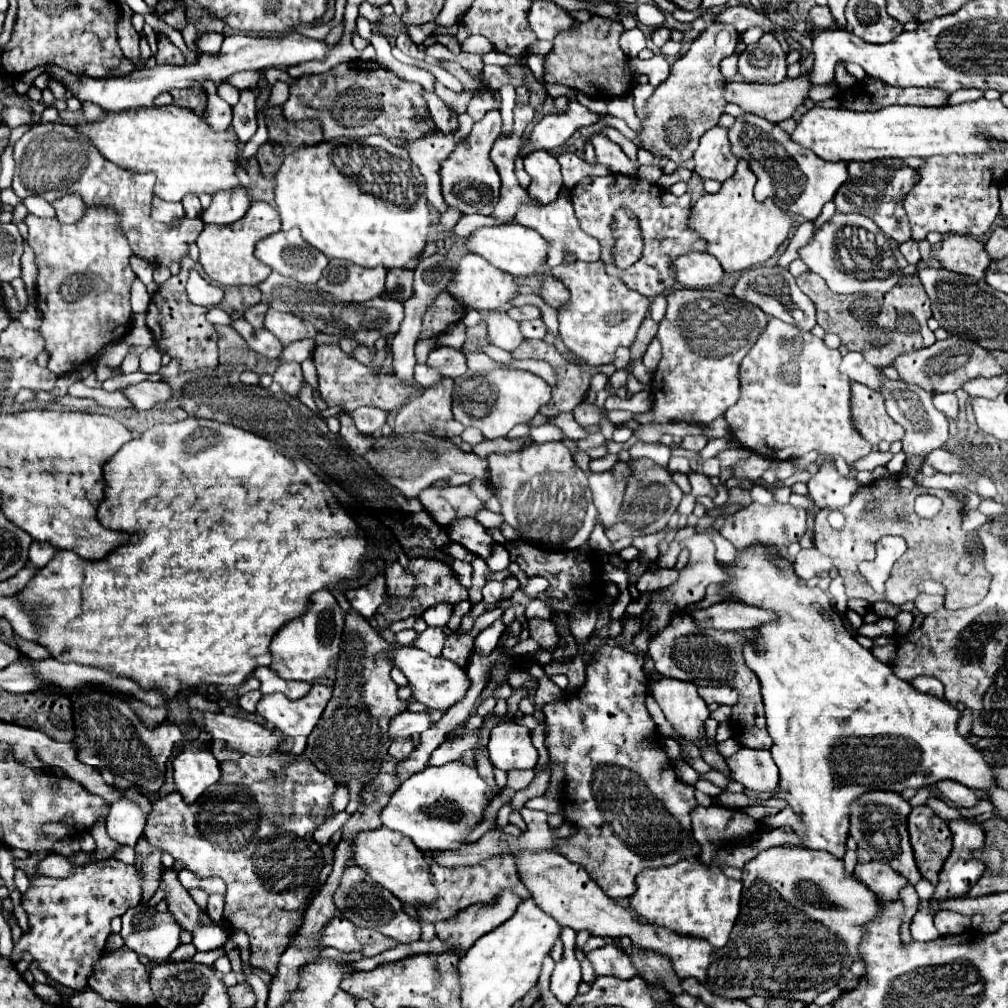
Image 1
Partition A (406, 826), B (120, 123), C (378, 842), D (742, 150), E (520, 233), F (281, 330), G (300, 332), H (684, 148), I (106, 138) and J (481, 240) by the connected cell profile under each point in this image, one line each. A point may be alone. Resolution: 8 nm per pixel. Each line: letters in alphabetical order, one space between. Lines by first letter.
A
B I
C
D
E J
F G
H

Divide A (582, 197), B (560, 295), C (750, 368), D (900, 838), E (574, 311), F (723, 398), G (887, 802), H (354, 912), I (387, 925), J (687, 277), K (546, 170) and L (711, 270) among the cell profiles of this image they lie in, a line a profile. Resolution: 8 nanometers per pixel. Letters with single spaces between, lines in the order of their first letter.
A
B
C
D G
E
F
H I
J L
K

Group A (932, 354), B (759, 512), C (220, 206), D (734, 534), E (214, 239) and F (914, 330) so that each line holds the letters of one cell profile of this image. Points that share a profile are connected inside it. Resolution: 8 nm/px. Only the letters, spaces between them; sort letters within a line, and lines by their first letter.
A
B D
C
E
F

